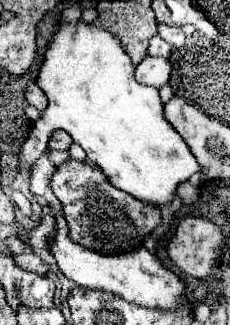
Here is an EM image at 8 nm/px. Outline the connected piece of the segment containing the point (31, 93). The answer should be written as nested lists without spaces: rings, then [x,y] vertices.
[[[30,82],[30,84],[28,84],[28,88],[26,88],[26,100],[28,100],[30,104],[34,104],[40,112],[48,106],[46,96],[44,96],[44,92],[38,88],[36,82]]]

